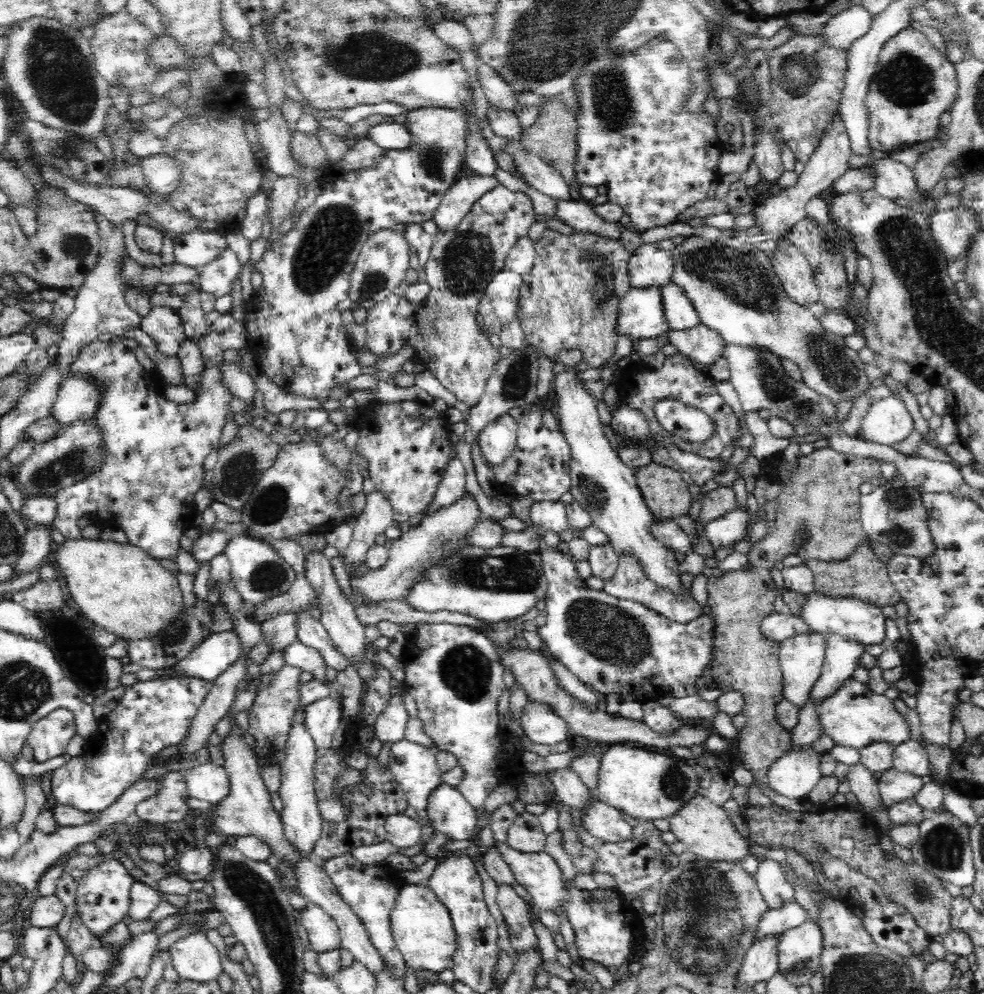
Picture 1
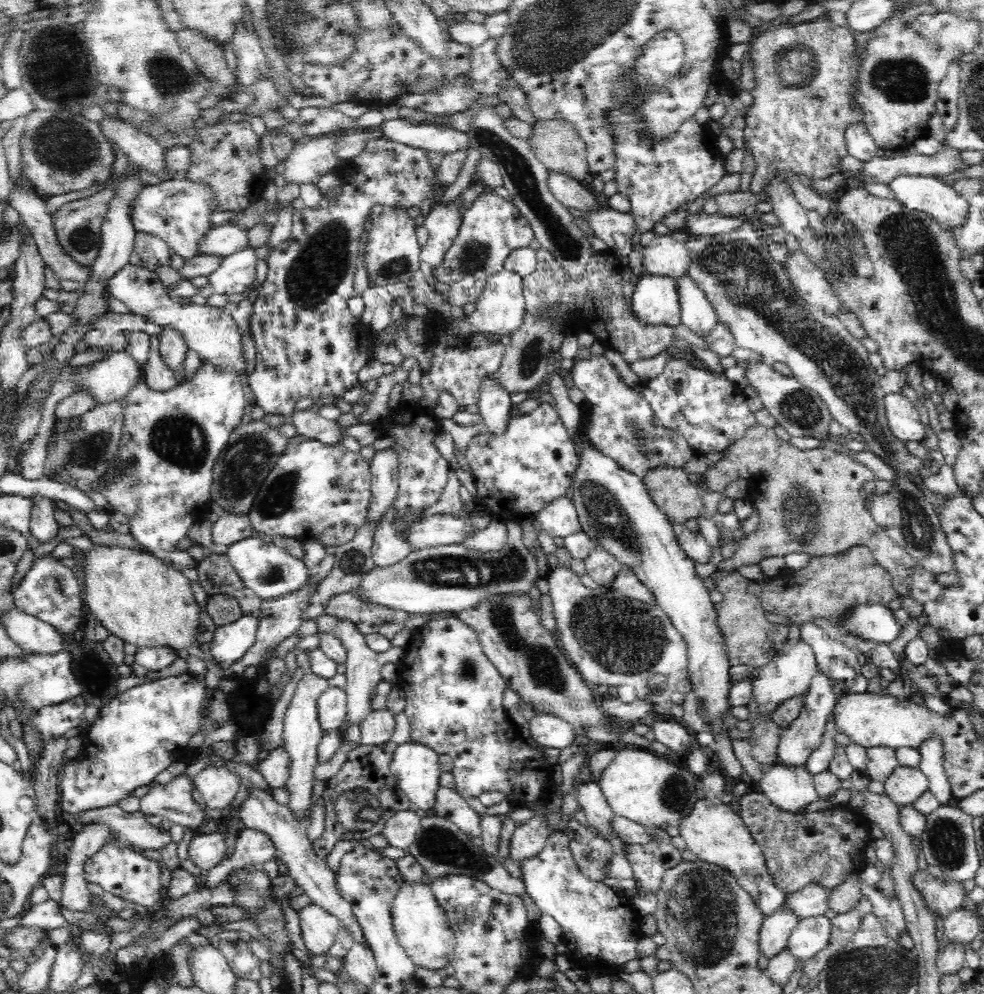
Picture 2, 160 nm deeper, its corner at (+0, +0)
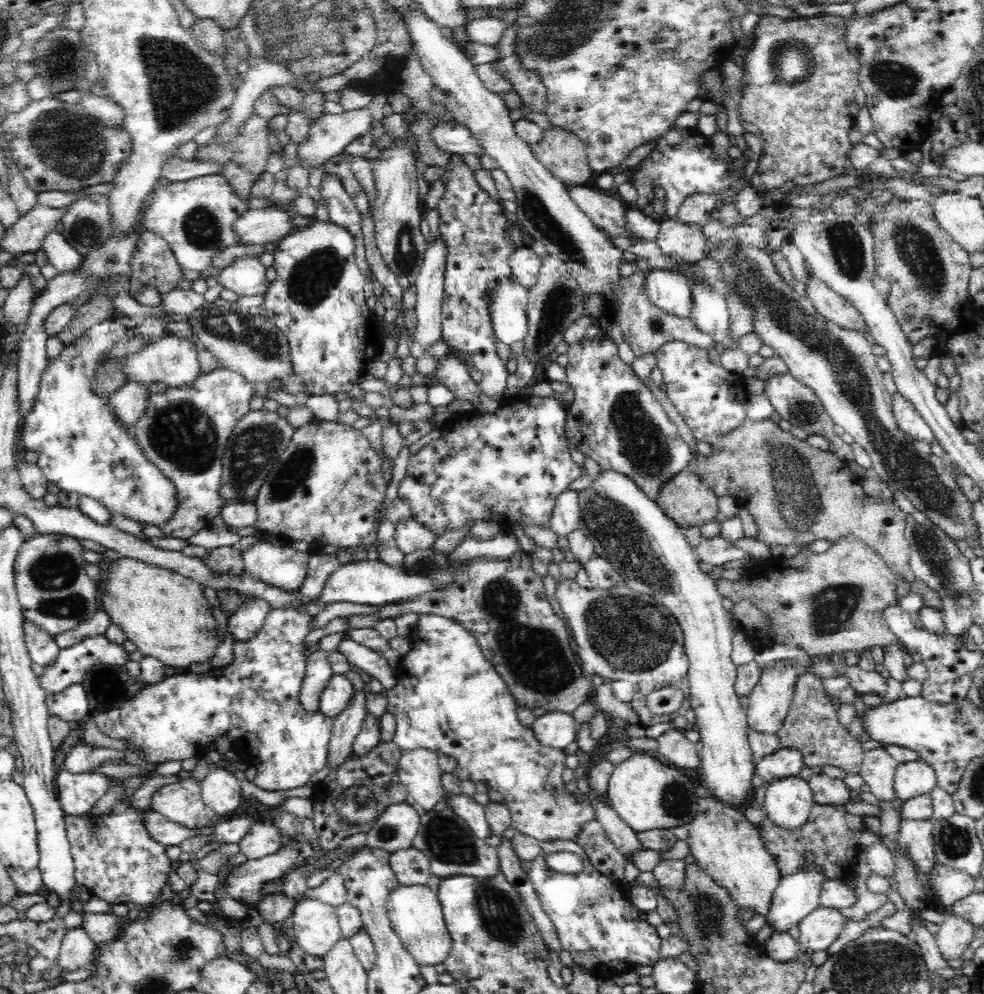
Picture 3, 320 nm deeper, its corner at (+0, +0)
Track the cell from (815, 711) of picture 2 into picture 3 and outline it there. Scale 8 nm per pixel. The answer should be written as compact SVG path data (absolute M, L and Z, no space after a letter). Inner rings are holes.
M781 746L757 761L757 774L762 776L763 782L770 784L776 777L799 776L803 766L803 754L797 748Z

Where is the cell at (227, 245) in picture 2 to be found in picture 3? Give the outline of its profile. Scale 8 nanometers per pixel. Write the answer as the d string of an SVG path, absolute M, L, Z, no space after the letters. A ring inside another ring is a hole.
M282 207L248 209L234 222L232 229L240 245L276 244L295 228L292 227L294 216L296 213Z

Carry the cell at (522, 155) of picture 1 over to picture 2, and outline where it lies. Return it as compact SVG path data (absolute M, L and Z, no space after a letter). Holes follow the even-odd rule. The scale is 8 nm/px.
M550 171L548 187L568 208L582 211L600 208L596 193L590 187L584 187L578 180L573 180L564 174Z

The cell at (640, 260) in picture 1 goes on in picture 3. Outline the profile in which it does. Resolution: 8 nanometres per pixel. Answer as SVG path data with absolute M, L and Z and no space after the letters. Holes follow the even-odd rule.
M676 217L660 219L658 238L654 240L661 254L674 263L697 263L706 256L708 238L696 223L682 223Z

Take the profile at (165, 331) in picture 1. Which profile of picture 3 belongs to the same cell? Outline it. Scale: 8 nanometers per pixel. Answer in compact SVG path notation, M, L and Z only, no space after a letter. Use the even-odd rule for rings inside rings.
M166 334L156 342L148 343L140 352L122 358L127 382L139 384L161 383L171 388L181 388L194 382L201 373L197 346L188 338Z

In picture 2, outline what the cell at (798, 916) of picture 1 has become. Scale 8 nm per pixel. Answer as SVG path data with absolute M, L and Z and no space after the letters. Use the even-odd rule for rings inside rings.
M809 883L798 892L787 895L787 910L792 910L799 920L810 916L823 916L829 913L830 891L820 883Z

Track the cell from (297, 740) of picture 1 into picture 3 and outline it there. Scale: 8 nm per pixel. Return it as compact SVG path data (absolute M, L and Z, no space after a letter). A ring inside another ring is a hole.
M315 651L307 660L304 682L300 688L300 703L306 711L319 709L320 695L335 675L326 654L324 651Z

